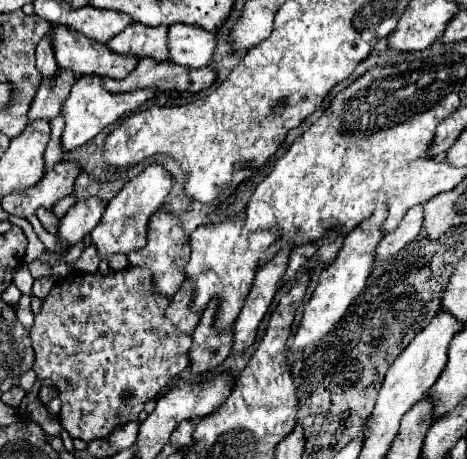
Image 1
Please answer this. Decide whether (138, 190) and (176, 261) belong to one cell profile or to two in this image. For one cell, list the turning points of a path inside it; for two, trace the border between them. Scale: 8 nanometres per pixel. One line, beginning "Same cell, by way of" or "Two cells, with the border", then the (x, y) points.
Two cells, with the border (127, 257), (128, 254), (138, 252), (138, 250), (144, 248), (147, 242), (146, 236), (149, 219), (152, 217), (152, 214), (161, 209)

